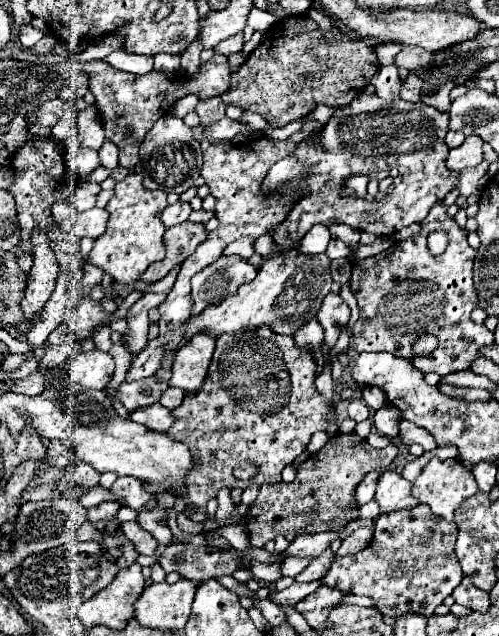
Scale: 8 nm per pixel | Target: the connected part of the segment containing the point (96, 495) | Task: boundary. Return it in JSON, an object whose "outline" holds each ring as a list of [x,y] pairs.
{"outline":[[[94,486],[92,490],[88,490],[88,494],[80,494],[80,504],[84,504],[86,508],[92,508],[104,500],[118,500],[118,498],[112,496],[110,490],[104,490],[100,486]]]}

